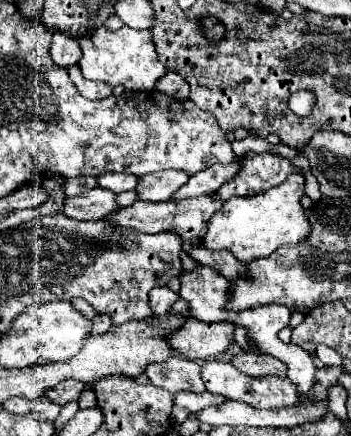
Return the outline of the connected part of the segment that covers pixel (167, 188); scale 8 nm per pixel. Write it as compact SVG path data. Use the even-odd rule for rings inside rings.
M174 169L148 173L144 177L138 177L136 195L140 201L168 201L172 193L184 185L184 181L188 181L188 173L176 173Z

